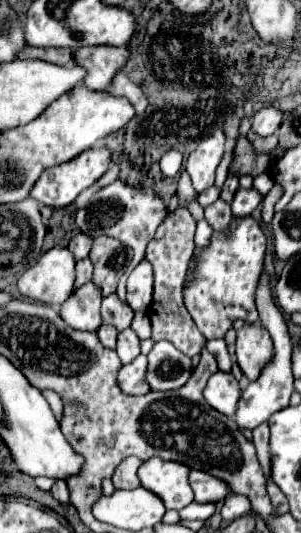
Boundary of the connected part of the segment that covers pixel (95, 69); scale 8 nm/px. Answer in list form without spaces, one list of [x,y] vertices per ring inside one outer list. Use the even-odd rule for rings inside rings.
[[[93,46],[93,48],[77,48],[73,52],[73,62],[87,70],[83,86],[95,92],[103,92],[109,88],[117,70],[129,58],[129,48],[109,48],[109,46]]]

